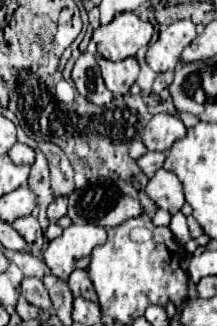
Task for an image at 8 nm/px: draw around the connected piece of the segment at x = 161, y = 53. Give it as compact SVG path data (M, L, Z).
M189 19L175 21L159 31L159 39L147 49L147 65L155 73L173 71L181 59L181 51L197 37L195 23Z

